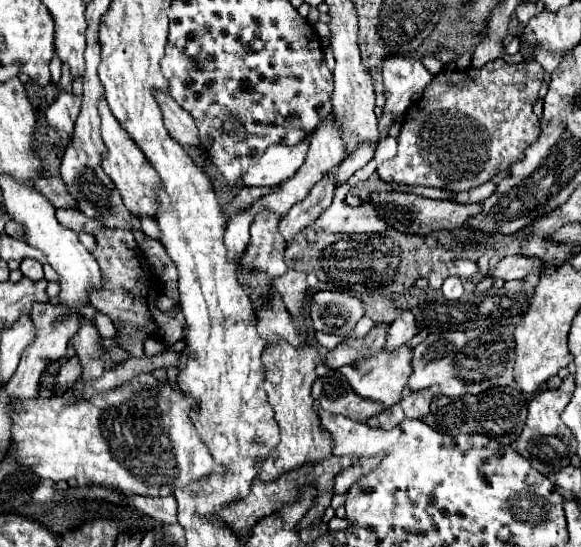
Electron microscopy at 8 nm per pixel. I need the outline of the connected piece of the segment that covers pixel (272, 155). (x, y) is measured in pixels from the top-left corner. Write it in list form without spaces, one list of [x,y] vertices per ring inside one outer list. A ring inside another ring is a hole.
[[[306,135],[298,145],[270,145],[266,153],[258,159],[254,167],[248,169],[248,173],[242,177],[242,183],[246,187],[274,187],[290,179],[304,163],[304,157],[308,153],[310,137]]]

